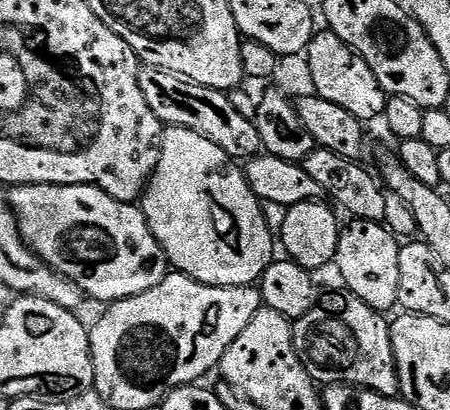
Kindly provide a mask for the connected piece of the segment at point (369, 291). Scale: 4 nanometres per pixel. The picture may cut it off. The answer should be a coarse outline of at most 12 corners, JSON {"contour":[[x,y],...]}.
{"contour":[[350,220],[334,266],[374,311],[399,301],[400,240]]}

